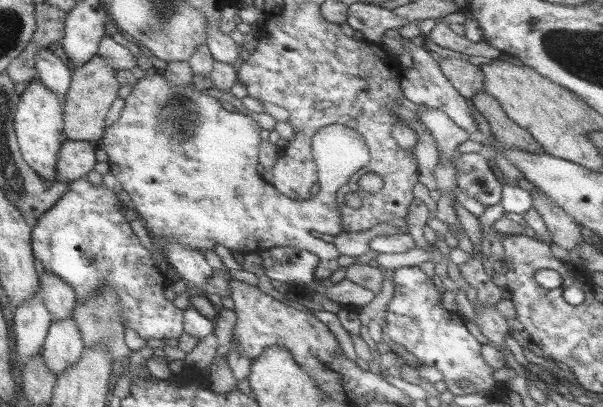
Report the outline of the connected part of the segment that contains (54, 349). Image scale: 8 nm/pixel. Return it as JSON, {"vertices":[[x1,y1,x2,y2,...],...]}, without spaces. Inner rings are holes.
{"vertices":[[70,316,51,321,40,352,47,369,58,376,80,358,84,349,80,329]]}

